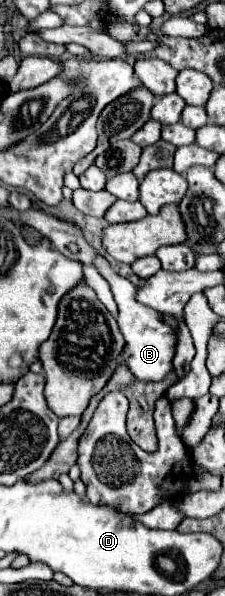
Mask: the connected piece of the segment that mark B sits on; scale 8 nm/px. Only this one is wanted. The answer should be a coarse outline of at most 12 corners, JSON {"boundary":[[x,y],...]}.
{"boundary":[[102,255],[92,265],[110,283],[126,339],[120,363],[138,379],[172,369],[174,333]]}

